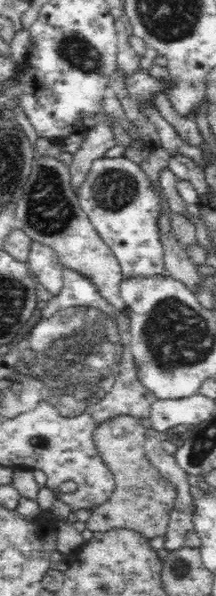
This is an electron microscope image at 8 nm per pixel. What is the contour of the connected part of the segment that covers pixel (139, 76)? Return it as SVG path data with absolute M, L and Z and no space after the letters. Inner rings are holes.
M138 66L133 70L133 74L128 76L124 73L125 87L129 92L129 97L132 100L135 107L138 109L145 118L149 120L145 113L145 109L149 107L155 107L154 96L158 93L169 94L169 90L174 87L174 80L171 78L168 82L154 78L149 73L149 68L144 69Z

